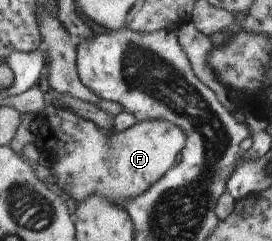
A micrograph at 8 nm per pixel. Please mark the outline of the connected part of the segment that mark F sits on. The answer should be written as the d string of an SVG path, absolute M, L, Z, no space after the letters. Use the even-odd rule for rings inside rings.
M50 98L46 99L45 108L38 121L39 132L35 144L39 151L47 156L51 169L50 179L76 203L91 196L103 196L126 209L125 204L129 200L151 190L151 186L155 186L181 160L181 154L187 144L185 130L169 120L144 120L127 130L115 131L114 127L107 130L89 118L73 114L65 106L57 106Z

